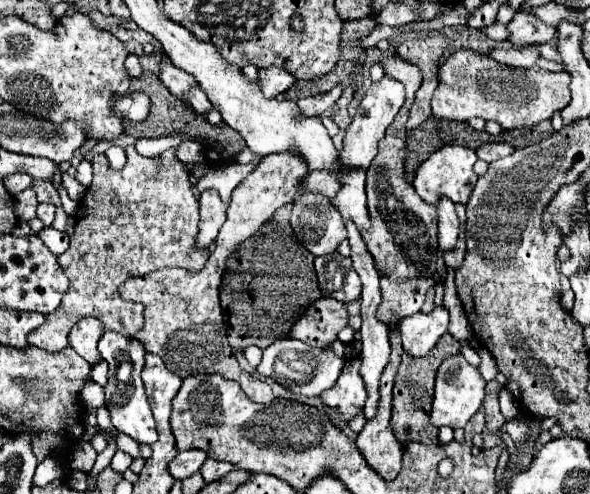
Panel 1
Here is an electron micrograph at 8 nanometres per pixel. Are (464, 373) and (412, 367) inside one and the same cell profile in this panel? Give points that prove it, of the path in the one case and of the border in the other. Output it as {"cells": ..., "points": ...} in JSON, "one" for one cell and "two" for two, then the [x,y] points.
{"cells":"two","points":[[439,429],[430,422],[436,372],[442,360],[445,360],[445,357],[460,353]]}

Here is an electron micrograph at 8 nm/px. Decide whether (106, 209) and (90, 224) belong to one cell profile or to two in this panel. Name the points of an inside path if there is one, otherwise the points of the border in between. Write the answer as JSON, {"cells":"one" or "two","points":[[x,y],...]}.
{"cells":"one","points":[[97,215]]}

